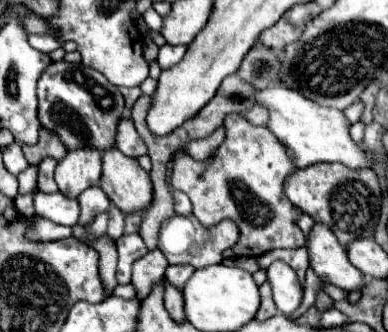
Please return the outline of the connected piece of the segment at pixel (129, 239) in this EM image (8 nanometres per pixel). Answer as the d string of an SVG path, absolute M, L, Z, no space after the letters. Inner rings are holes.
M138 232L124 234L117 240L117 250L119 250L119 266L117 266L117 282L119 284L129 284L131 282L131 266L135 258L141 258L148 253L148 249L143 245L143 240Z

